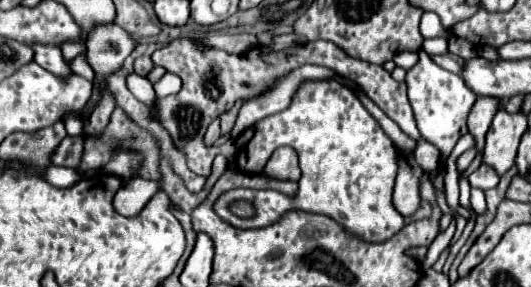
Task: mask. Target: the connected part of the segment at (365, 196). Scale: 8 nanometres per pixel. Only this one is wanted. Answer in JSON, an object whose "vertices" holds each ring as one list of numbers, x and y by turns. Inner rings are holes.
{"vertices":[[305,80,293,94,287,110,259,120,255,126,247,128,235,144,239,146,235,162,241,172,263,172,273,150,279,146,295,148,301,168,299,188,293,196,275,190,251,188,233,188,223,192,215,200,213,208,221,220,233,224,235,228,265,228,271,222,277,222,285,212,305,210,331,216,349,234,375,244,389,240,405,226,405,218,393,206,397,150,357,96,335,80],[233,200,253,202,257,214,253,218,233,216,229,212,229,204]]}

